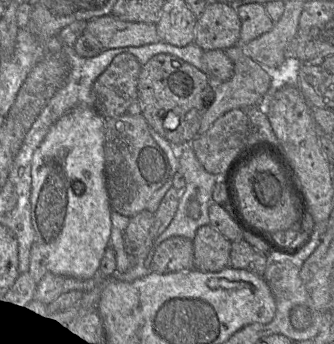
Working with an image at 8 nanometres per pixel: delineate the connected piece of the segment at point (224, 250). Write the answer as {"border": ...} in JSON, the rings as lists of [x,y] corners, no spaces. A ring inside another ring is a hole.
{"border":[[[210,224],[198,228],[192,243],[194,269],[218,272],[229,266],[231,242]]]}

